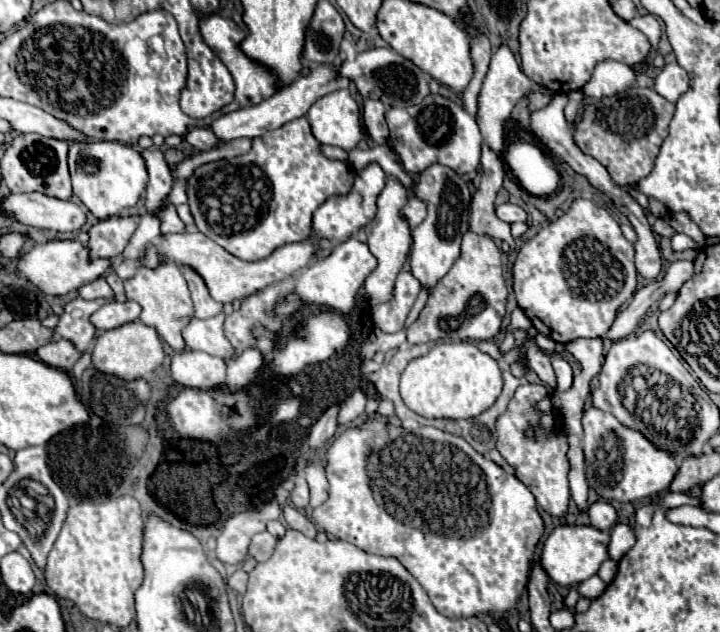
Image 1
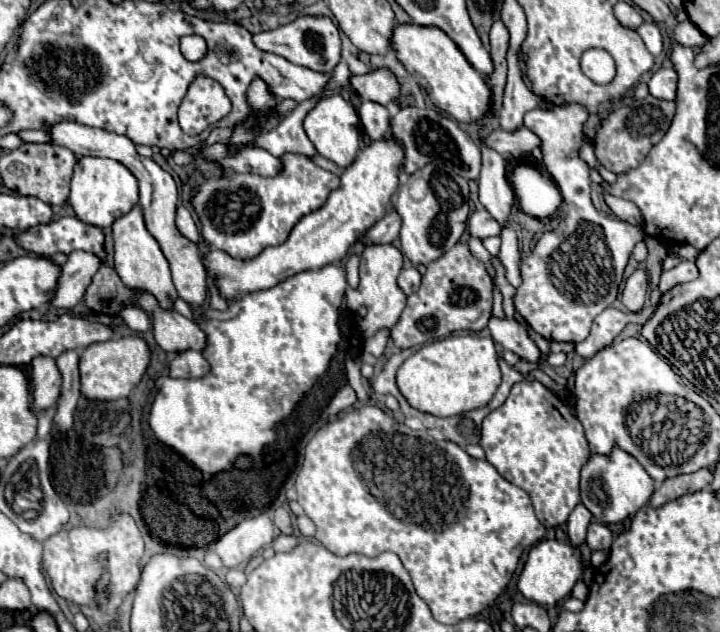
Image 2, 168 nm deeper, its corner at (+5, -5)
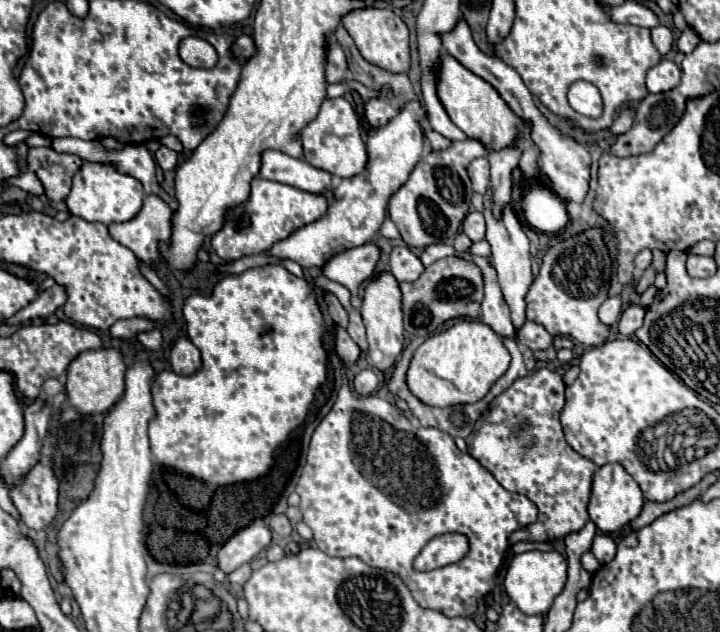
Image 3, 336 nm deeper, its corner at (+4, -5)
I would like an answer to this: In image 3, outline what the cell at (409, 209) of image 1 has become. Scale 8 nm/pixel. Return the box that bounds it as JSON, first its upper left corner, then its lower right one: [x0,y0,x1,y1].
[323,243,379,310]

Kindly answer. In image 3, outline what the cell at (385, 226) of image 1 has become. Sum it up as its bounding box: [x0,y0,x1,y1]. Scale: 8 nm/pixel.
[361,271,403,371]

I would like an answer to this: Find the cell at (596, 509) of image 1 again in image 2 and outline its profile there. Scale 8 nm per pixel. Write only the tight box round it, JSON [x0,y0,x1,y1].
[586,521,612,551]

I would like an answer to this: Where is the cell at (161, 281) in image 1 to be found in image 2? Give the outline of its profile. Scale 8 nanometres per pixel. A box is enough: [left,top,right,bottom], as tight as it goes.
[112,205,178,309]

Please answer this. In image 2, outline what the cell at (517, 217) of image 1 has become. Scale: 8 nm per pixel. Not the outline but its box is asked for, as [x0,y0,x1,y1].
[468,209,500,239]

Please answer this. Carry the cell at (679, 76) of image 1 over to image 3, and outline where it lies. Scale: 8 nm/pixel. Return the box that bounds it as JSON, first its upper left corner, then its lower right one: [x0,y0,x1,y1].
[647,59,681,93]

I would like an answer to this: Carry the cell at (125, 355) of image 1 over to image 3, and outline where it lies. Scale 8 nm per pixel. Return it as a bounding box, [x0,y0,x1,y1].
[67,347,125,415]

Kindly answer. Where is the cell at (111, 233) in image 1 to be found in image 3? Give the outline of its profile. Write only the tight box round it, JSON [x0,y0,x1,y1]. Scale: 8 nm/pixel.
[7,283,67,323]

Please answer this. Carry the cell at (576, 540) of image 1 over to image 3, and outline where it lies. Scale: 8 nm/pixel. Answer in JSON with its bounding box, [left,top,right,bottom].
[505,549,567,615]

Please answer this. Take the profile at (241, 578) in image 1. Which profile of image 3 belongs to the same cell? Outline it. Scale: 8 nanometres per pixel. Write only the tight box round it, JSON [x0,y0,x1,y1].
[227,565,251,585]

